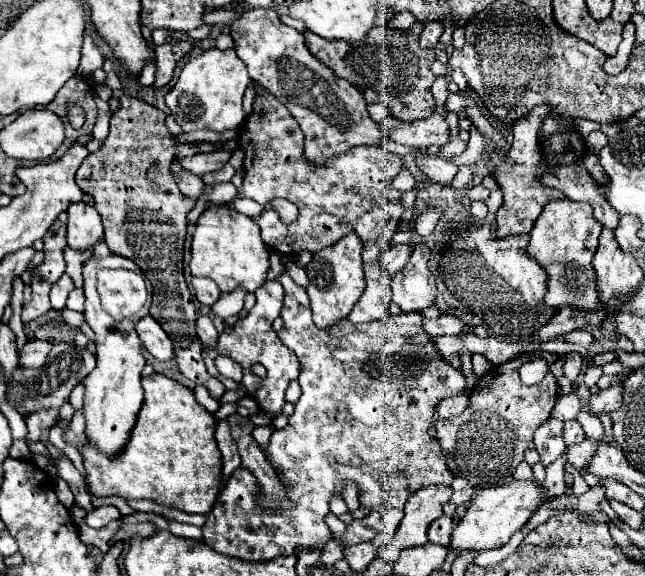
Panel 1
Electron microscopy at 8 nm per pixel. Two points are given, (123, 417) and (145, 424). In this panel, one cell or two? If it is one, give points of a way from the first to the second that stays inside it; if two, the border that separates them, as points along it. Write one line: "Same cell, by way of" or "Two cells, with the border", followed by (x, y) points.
Two cells, with the border (113, 456), (126, 445), (132, 428), (135, 426), (139, 409), (144, 401), (144, 389), (141, 382)

